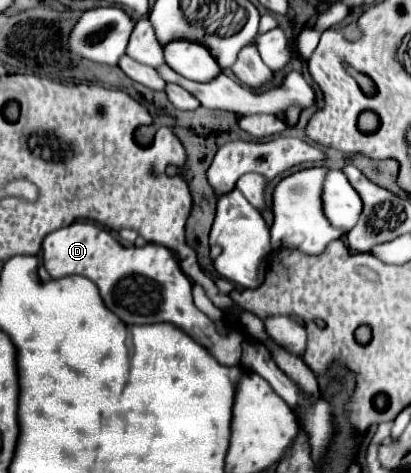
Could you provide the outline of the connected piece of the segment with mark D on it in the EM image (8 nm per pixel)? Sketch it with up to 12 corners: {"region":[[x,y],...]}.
{"region":[[73,222],[43,240],[51,278],[85,276],[125,324],[171,322],[241,364],[159,244],[123,248]]}

